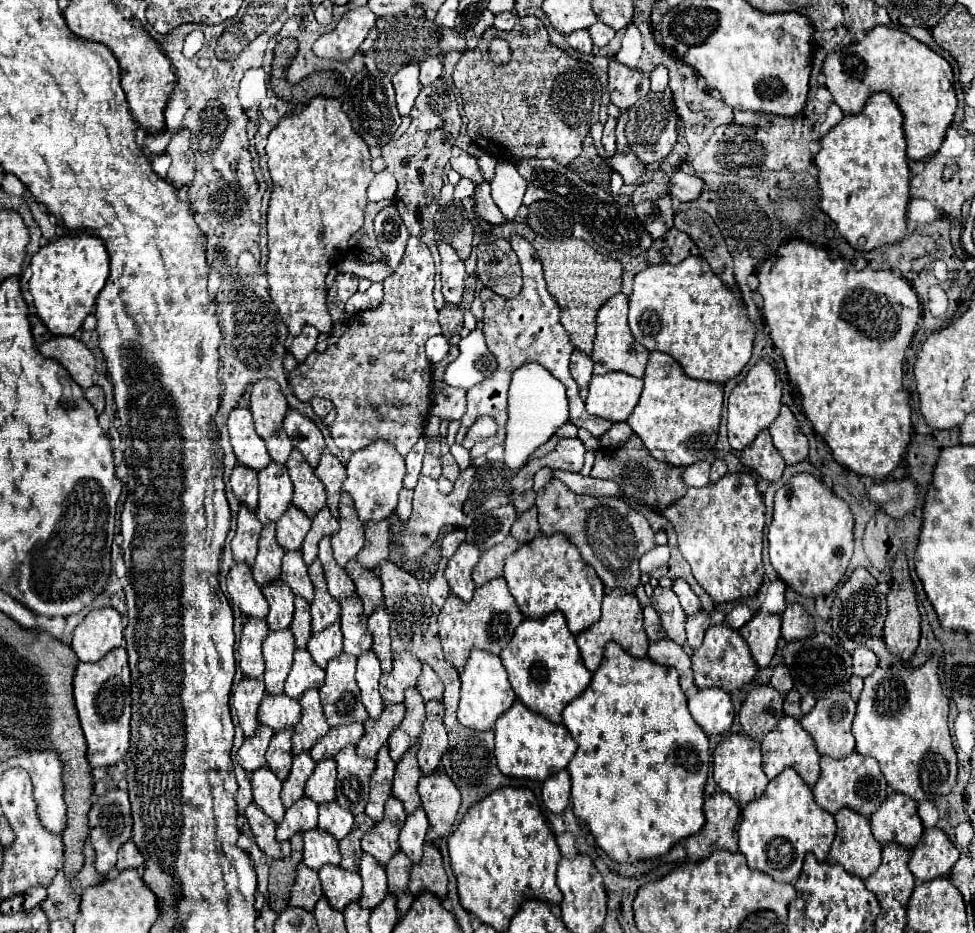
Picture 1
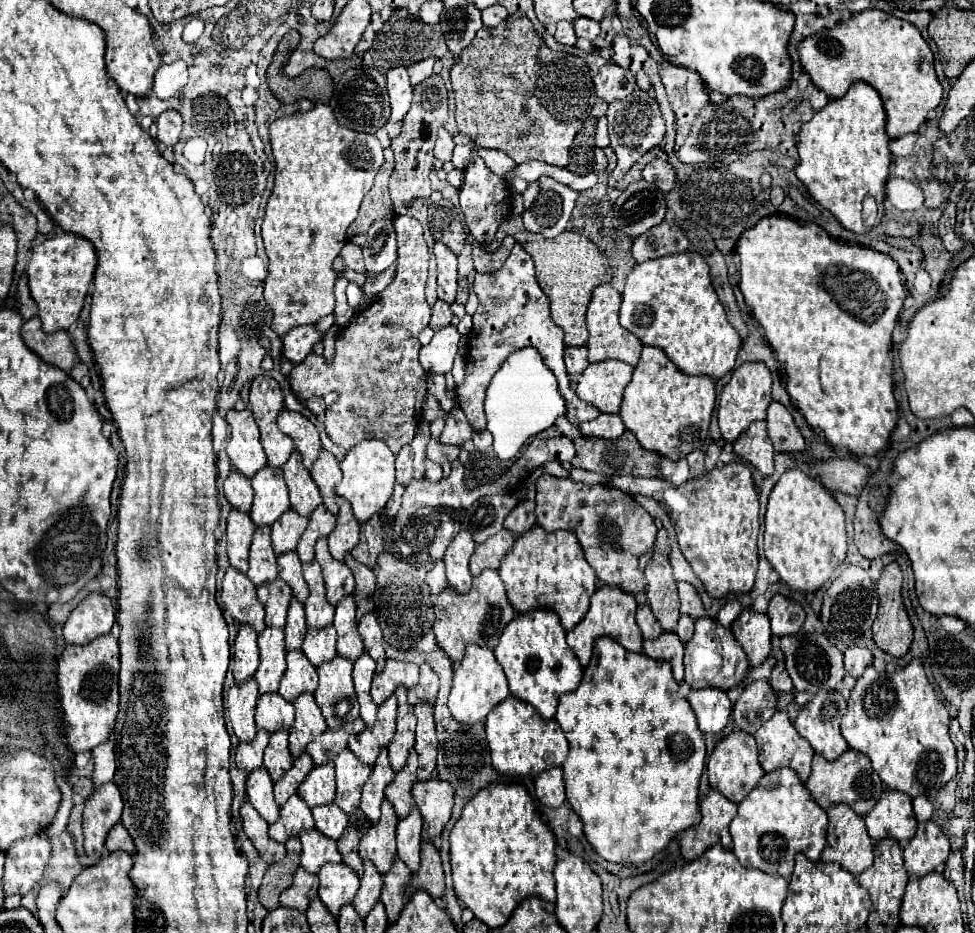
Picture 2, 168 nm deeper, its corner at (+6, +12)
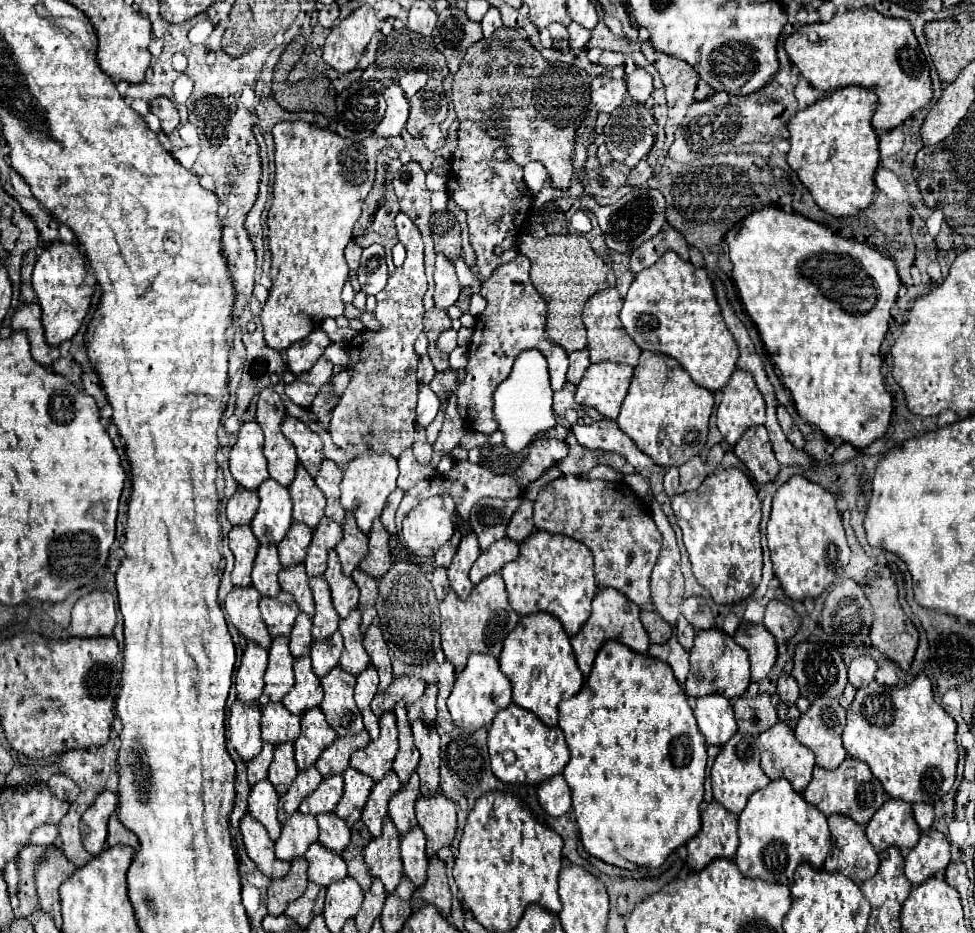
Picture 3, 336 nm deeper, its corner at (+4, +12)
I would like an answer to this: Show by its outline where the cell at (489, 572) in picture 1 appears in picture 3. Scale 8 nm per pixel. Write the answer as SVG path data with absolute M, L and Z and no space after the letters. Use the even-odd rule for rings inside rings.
M503 537L501 541L495 541L487 551L483 551L479 555L479 559L475 561L475 565L471 567L471 581L473 585L477 585L483 577L499 573L499 569L513 561L519 555L519 545L515 541L511 541L509 537Z

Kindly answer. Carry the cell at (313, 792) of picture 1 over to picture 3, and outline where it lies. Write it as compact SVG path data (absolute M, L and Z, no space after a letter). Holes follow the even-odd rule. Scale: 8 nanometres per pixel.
M331 775L321 781L317 791L313 791L299 807L301 813L319 815L319 813L333 813L339 799L343 795L343 777Z

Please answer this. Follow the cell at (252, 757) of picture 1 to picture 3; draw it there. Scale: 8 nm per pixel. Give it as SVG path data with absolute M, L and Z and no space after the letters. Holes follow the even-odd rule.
M263 743L263 751L247 763L247 775L249 775L249 783L251 785L257 785L257 781L263 781L267 779L267 771L269 771L269 765L271 765L271 759L273 759L273 745L267 745Z

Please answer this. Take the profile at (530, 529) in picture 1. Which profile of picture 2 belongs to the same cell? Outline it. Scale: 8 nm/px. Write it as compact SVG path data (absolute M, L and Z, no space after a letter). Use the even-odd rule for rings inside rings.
M521 501L509 515L505 521L505 529L509 529L511 533L525 533L531 527L535 527L535 501Z

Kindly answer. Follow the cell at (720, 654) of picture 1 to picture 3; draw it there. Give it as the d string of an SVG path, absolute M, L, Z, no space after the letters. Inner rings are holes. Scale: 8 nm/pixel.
M719 629L697 631L695 645L691 649L691 671L685 681L685 695L705 697L719 693L727 699L739 697L749 687L749 659L743 647L739 647L733 637Z

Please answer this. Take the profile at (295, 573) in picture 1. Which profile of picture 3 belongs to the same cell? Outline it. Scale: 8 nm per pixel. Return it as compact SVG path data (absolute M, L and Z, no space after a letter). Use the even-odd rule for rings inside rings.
M295 565L295 567L289 567L289 569L281 569L279 573L279 585L283 591L291 593L299 605L299 609L303 613L307 613L309 617L313 617L313 595L311 595L311 589L307 585L307 573L305 573L305 567L303 565Z

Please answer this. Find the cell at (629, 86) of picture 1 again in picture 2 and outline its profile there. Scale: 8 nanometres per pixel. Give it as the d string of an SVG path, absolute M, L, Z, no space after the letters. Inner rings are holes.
M607 63L599 69L593 83L595 83L597 95L603 101L611 103L611 101L617 101L617 99L631 95L631 91L635 89L635 75L627 67Z

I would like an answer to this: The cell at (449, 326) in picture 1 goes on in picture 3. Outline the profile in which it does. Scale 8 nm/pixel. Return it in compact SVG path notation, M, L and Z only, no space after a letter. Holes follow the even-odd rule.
M431 307L427 313L425 313L425 335L431 343L437 341L437 337L451 329L451 319L447 315L445 309L437 309L437 307Z

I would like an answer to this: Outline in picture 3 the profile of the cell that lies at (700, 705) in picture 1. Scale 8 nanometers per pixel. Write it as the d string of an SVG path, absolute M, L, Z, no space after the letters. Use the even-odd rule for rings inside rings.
M705 695L697 699L695 719L701 735L709 745L723 747L737 733L733 707L723 695Z

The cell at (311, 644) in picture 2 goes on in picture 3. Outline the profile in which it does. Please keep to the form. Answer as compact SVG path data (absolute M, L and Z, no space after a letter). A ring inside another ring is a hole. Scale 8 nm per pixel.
M339 631L325 641L313 641L313 649L311 649L313 673L317 677L323 677L327 671L337 667L341 651L343 651L343 637Z

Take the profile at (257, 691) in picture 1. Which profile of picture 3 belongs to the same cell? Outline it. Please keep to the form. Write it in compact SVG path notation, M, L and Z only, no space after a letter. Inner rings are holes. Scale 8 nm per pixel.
M235 701L229 713L229 743L241 755L243 761L251 761L261 753L261 711L255 707L245 707L243 703Z

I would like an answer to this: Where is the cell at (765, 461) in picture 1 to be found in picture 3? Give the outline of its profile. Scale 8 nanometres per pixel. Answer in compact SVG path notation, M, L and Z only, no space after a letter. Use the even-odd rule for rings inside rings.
M763 425L747 429L741 441L737 441L737 445L733 447L733 451L747 465L757 483L769 483L777 477L779 463L771 449L769 433Z

